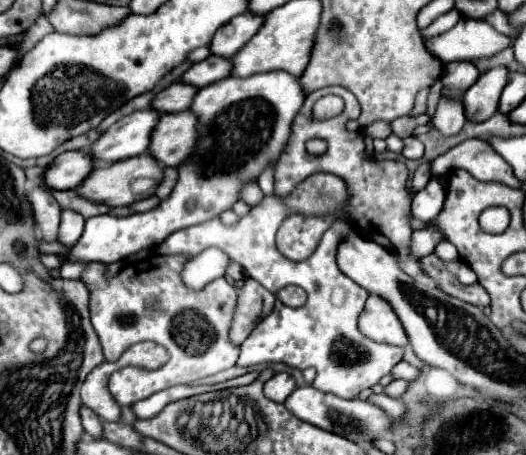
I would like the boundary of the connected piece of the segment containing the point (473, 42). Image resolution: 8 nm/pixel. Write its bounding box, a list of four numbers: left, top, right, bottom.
[426,17,510,63]

